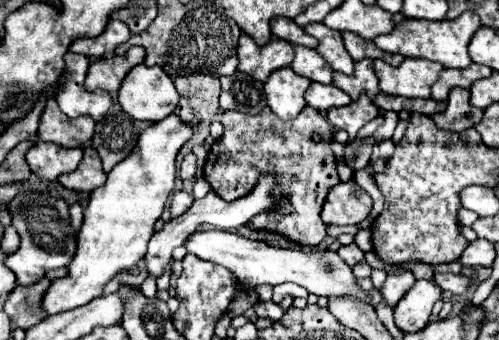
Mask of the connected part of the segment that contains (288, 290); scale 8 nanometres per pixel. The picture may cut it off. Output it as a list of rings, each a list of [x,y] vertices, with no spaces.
[[[283,283],[274,286],[272,302],[274,302],[274,304],[280,304],[286,296],[307,298],[308,295],[309,293],[305,288],[300,288],[300,286],[296,286],[294,283]]]

